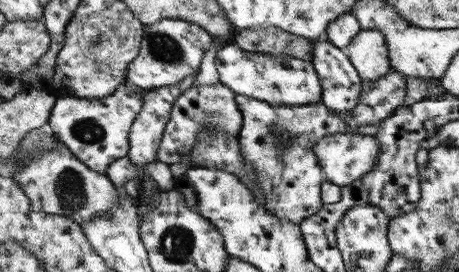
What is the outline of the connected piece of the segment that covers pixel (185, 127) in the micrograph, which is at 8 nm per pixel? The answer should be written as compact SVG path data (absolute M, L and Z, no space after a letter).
M220 81L214 84L191 86L185 90L179 98L173 102L172 113L169 118L167 131L164 133L164 141L158 159L165 163L186 163L188 167L197 165L196 159L191 155L197 137L201 130L215 126L217 130L225 130L225 134L237 134L243 129L244 114L236 99L236 92L228 84Z

